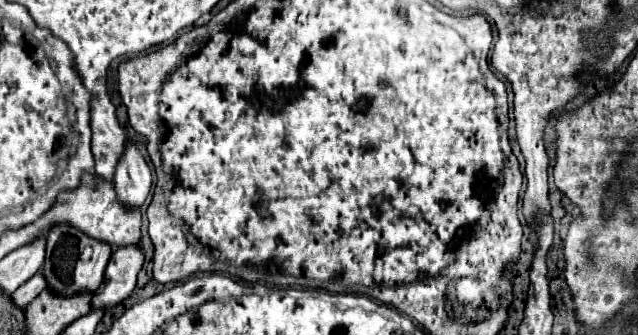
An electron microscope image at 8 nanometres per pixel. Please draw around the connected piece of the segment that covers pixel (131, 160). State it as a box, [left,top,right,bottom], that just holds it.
[114,142,152,210]

